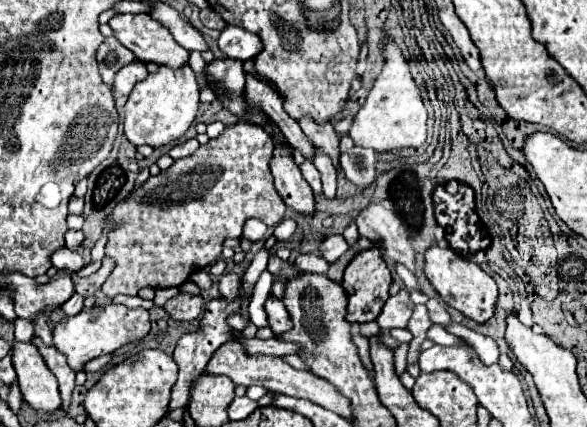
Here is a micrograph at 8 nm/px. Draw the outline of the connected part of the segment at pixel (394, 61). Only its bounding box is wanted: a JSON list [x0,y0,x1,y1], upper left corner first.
[350,33,426,153]

